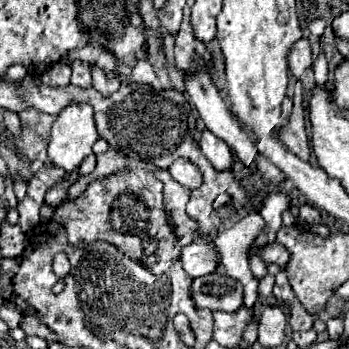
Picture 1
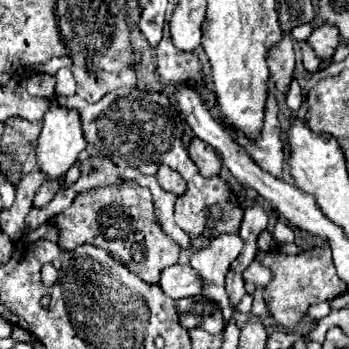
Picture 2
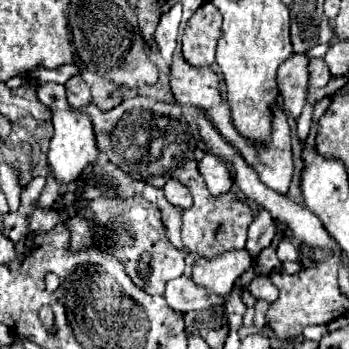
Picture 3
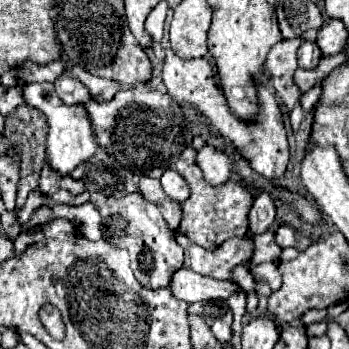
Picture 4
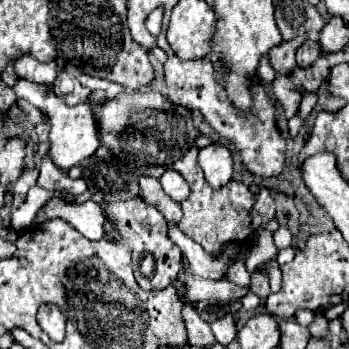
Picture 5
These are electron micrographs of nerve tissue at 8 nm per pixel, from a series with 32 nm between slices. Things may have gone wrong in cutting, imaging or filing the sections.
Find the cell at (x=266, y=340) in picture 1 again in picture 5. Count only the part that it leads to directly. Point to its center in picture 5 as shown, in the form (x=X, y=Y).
(x=260, y=336)

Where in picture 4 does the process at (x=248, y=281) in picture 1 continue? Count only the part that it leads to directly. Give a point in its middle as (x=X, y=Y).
(x=218, y=264)

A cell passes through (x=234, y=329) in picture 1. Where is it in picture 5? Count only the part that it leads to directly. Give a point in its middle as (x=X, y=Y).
(x=200, y=332)

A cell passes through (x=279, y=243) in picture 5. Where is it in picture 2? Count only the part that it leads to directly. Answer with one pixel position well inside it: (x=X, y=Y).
(x=283, y=233)

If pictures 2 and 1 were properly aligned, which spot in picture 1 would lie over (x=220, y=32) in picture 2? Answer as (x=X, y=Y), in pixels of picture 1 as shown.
(x=236, y=28)

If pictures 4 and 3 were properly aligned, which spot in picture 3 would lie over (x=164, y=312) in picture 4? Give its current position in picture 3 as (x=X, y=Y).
(x=160, y=320)

